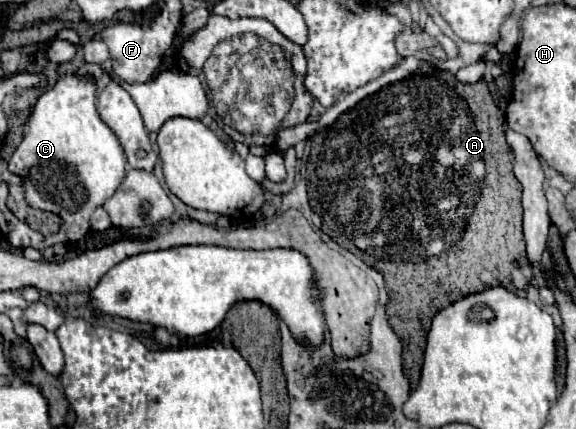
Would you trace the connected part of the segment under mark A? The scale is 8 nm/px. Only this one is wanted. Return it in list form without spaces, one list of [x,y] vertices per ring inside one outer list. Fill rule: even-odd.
[[[421,62],[421,68],[413,76],[409,76],[409,78],[405,78],[401,82],[389,84],[387,88],[381,88],[379,92],[371,94],[369,98],[361,100],[349,112],[345,112],[335,124],[331,124],[331,126],[315,132],[315,136],[311,138],[311,142],[313,142],[311,154],[309,154],[309,160],[307,160],[307,190],[311,194],[311,206],[313,206],[313,210],[319,212],[319,216],[323,218],[321,230],[327,236],[331,236],[345,250],[347,250],[347,242],[351,242],[349,252],[353,252],[357,258],[361,258],[371,268],[379,270],[383,274],[383,278],[385,278],[387,292],[389,292],[387,318],[389,318],[391,328],[395,330],[395,334],[399,334],[399,338],[403,342],[405,372],[411,378],[409,382],[411,382],[413,390],[419,384],[417,372],[419,372],[421,362],[423,362],[421,356],[423,356],[423,350],[425,350],[431,318],[439,310],[443,310],[449,304],[457,302],[459,298],[463,298],[467,294],[481,292],[481,290],[491,288],[491,286],[505,286],[505,288],[521,294],[521,290],[515,286],[513,272],[517,270],[517,266],[531,268],[531,264],[525,262],[527,260],[525,238],[523,238],[523,232],[521,232],[521,216],[523,216],[521,190],[523,190],[523,186],[519,182],[509,182],[509,176],[513,174],[513,160],[515,160],[515,156],[513,156],[513,150],[505,142],[505,132],[503,132],[505,114],[493,102],[493,96],[489,92],[489,86],[487,86],[485,78],[481,78],[475,84],[463,84],[455,76],[451,76],[451,72],[445,72],[445,80],[443,80],[441,74],[433,74],[431,68],[435,68],[435,66],[431,66],[429,62]],[[313,166],[315,166],[319,182],[313,182]]]

